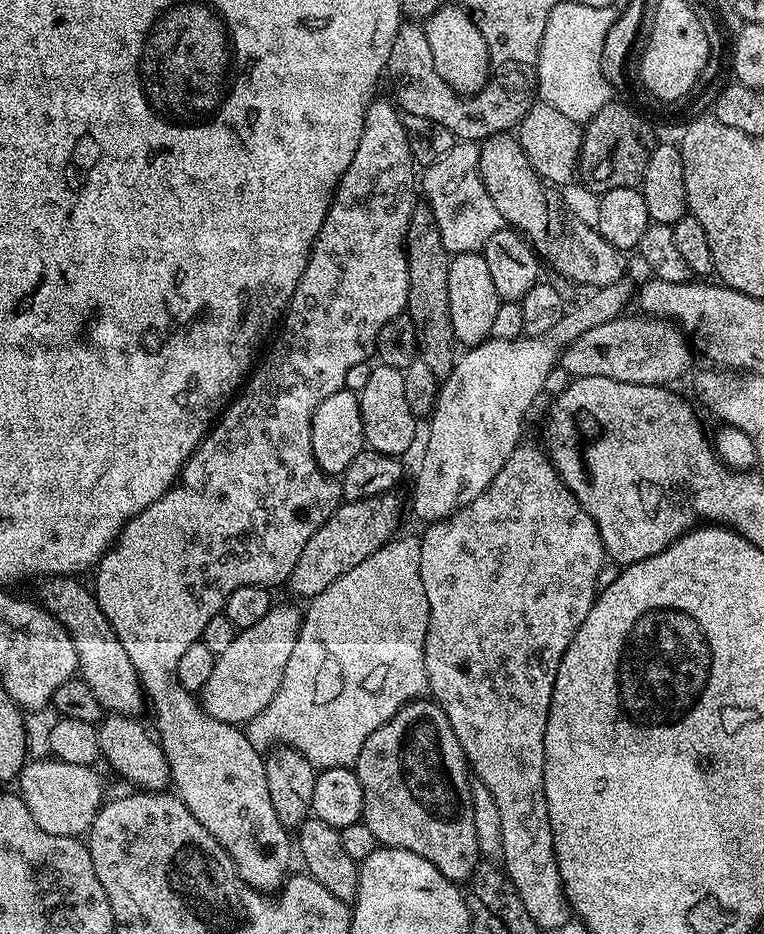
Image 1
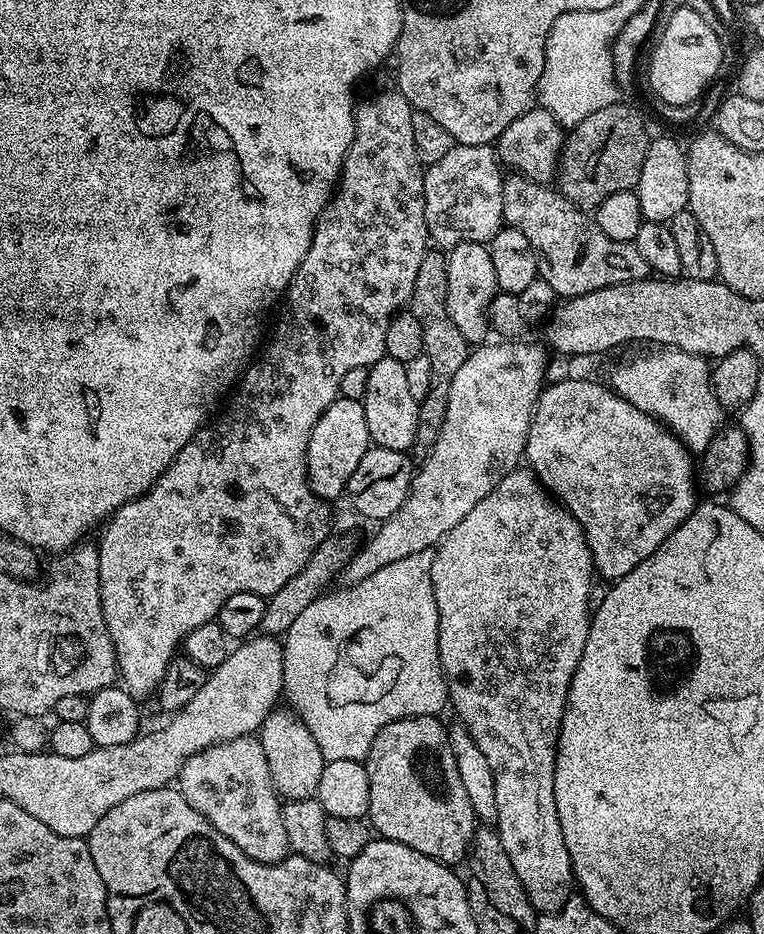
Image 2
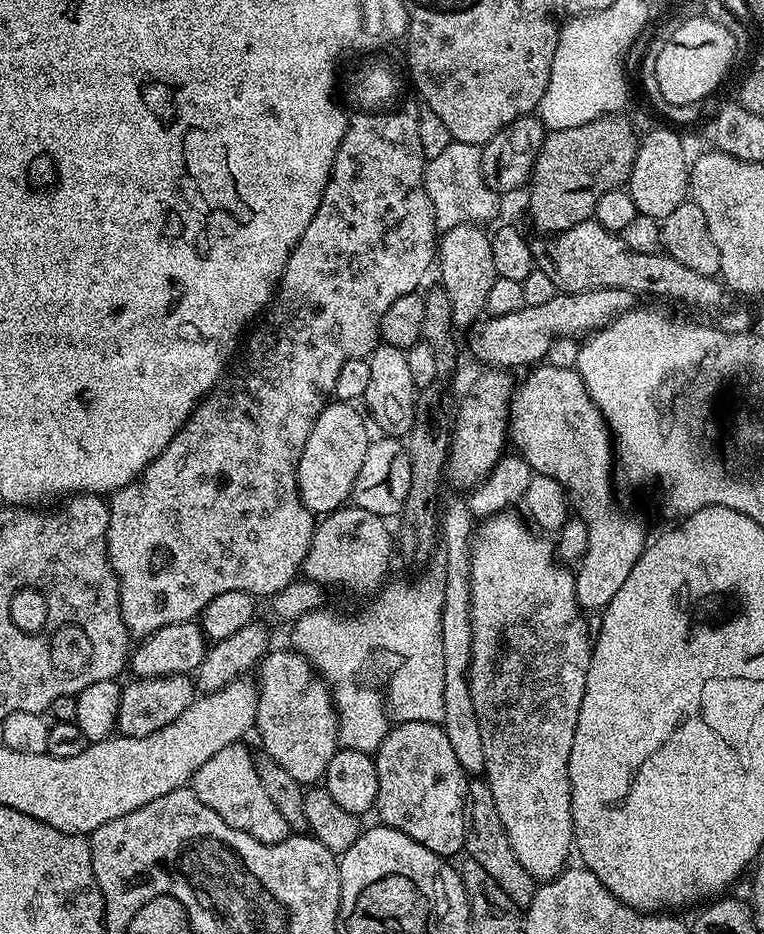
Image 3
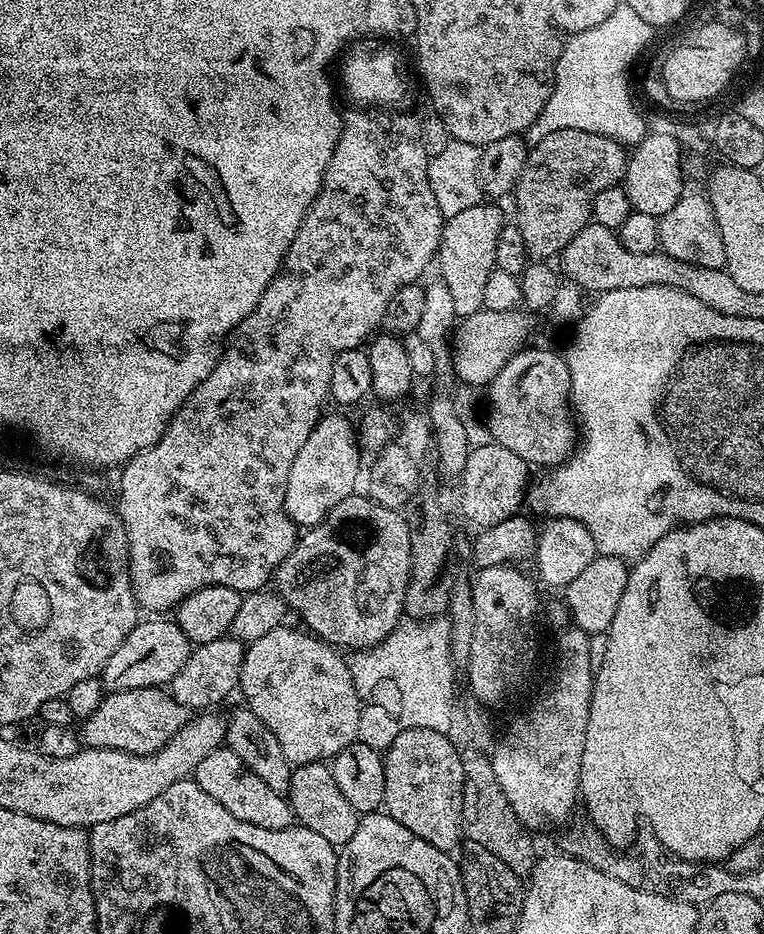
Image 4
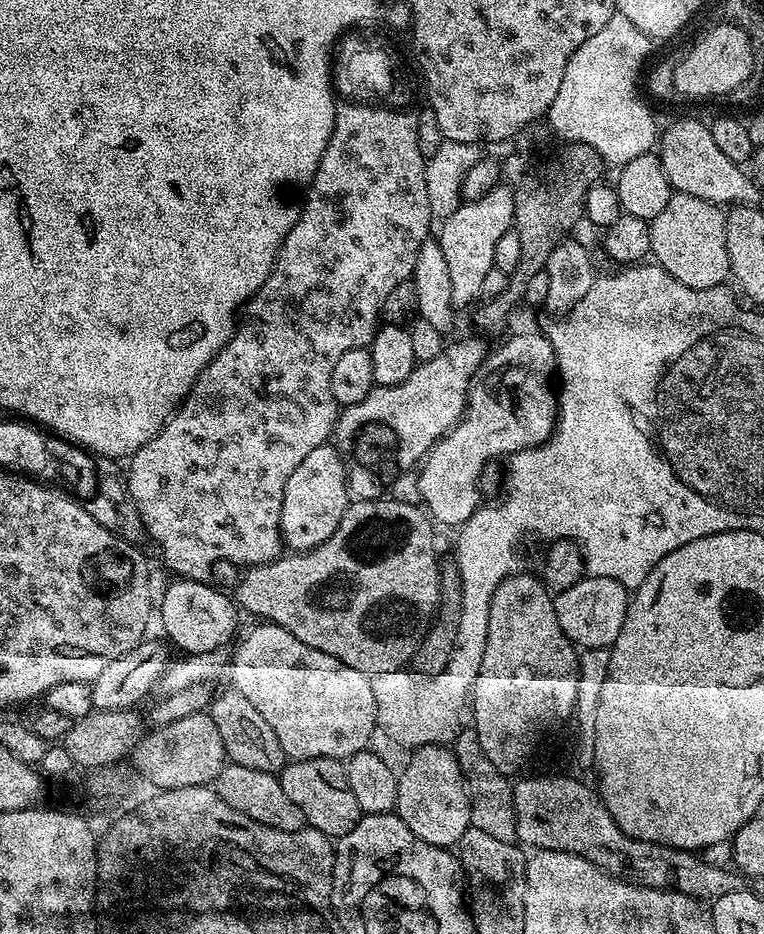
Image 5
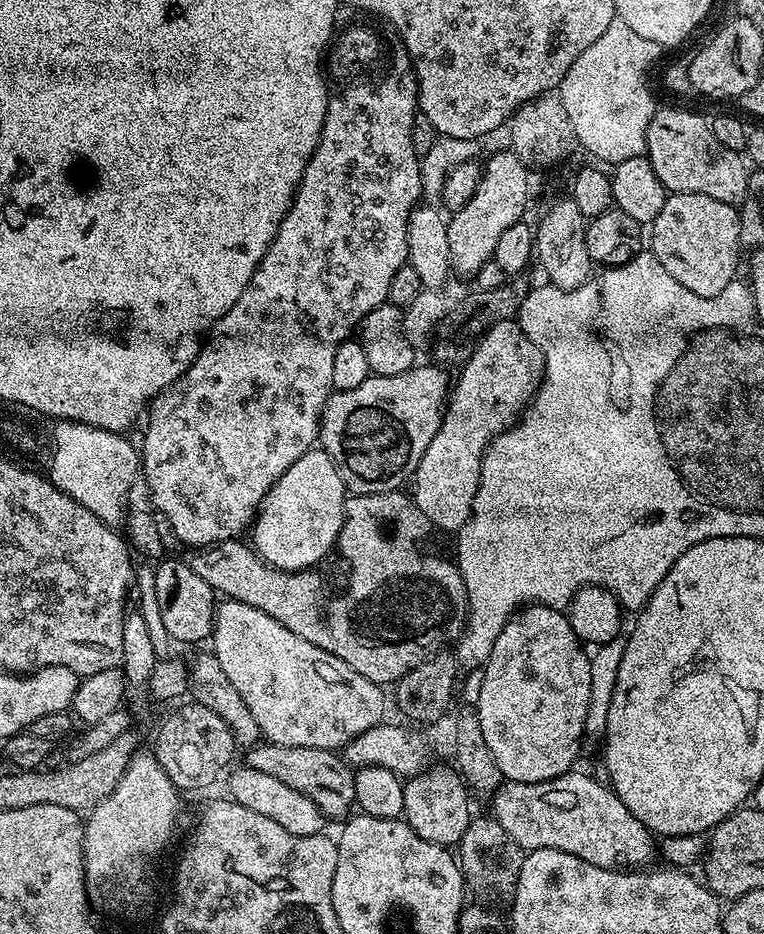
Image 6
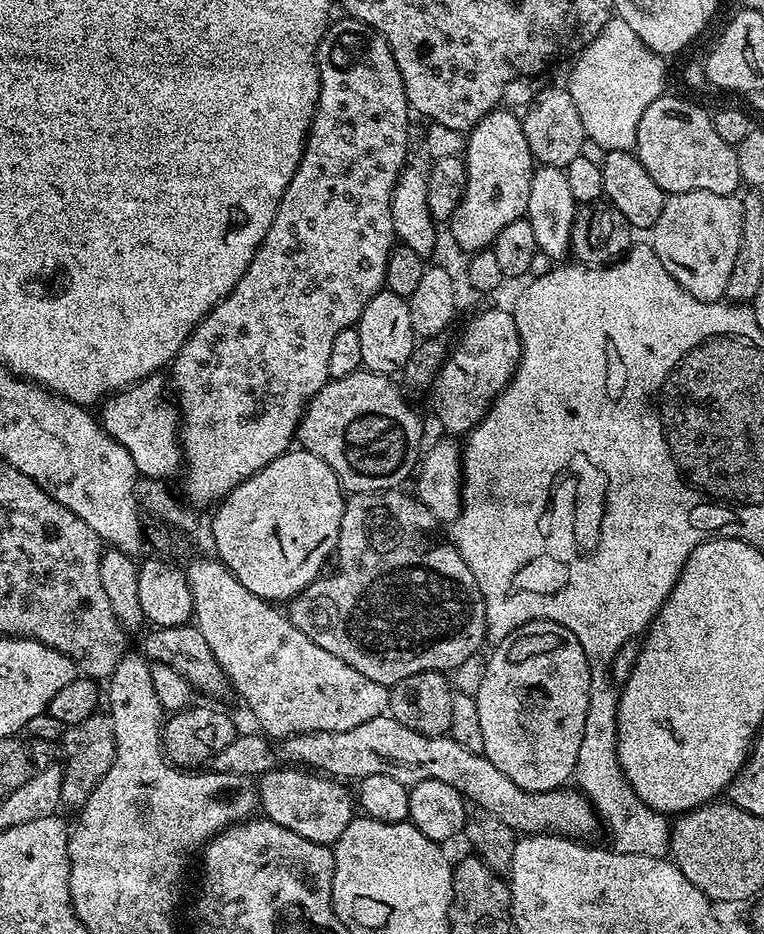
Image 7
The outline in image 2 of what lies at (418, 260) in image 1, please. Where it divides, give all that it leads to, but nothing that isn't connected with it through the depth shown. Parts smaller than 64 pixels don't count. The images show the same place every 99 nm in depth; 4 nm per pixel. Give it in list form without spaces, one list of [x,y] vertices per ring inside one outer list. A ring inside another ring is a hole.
[[[429,250],[422,258],[422,266],[418,266],[418,274],[414,277],[414,290],[410,301],[410,310],[414,318],[418,318],[418,326],[422,326],[422,342],[426,358],[430,358],[430,390],[426,390],[426,398],[419,400],[418,430],[414,452],[424,458],[438,440],[442,422],[446,421],[447,398],[449,397],[451,379],[461,369],[470,353],[470,345],[462,334],[458,334],[458,326],[450,322],[450,314],[446,314],[446,266],[448,257],[443,251]]]

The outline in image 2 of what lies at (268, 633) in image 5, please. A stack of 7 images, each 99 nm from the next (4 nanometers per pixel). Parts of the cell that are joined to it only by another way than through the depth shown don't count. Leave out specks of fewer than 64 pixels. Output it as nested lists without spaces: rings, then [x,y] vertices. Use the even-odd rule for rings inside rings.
[[[288,706],[273,708],[258,735],[262,750],[266,750],[266,766],[270,766],[270,778],[277,793],[287,800],[315,797],[326,761],[318,742],[314,742],[314,734],[310,734],[295,711]]]

